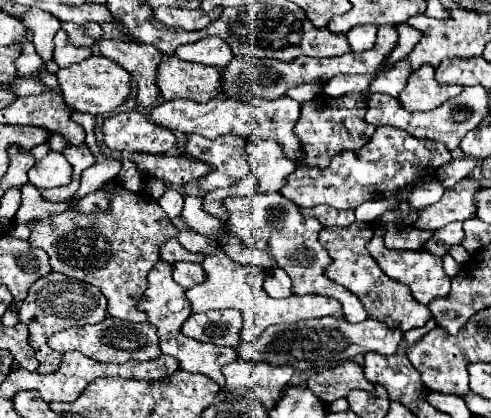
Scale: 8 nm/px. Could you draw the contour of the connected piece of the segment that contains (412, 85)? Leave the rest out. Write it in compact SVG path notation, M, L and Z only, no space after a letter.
M421 66L419 70L413 70L413 74L407 78L407 86L399 94L399 102L401 102L403 108L407 108L407 110L433 110L433 108L441 106L441 102L445 102L445 100L455 98L457 94L461 94L461 88L465 88L465 86L457 86L457 84L441 86L433 78L433 72L435 72L433 66Z

